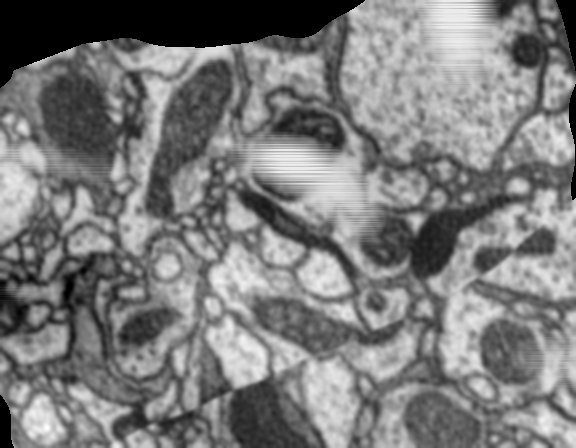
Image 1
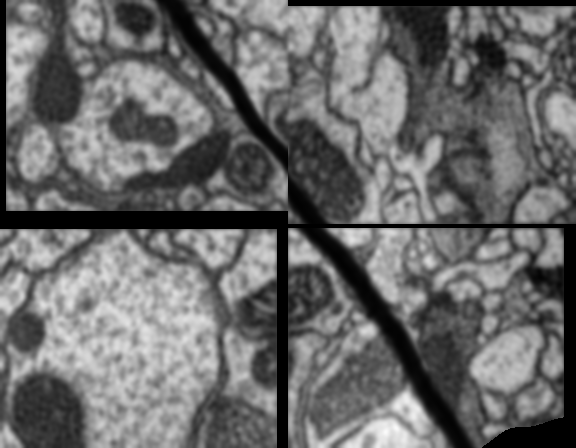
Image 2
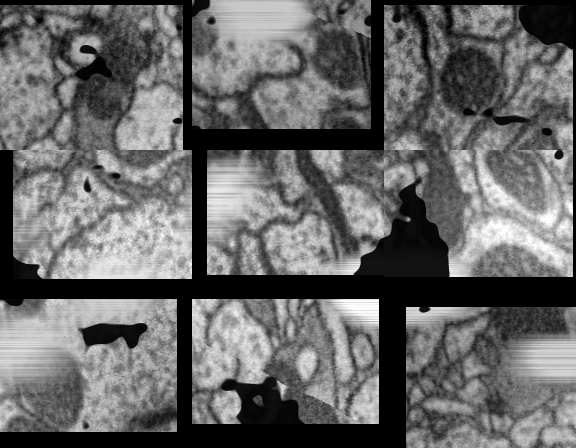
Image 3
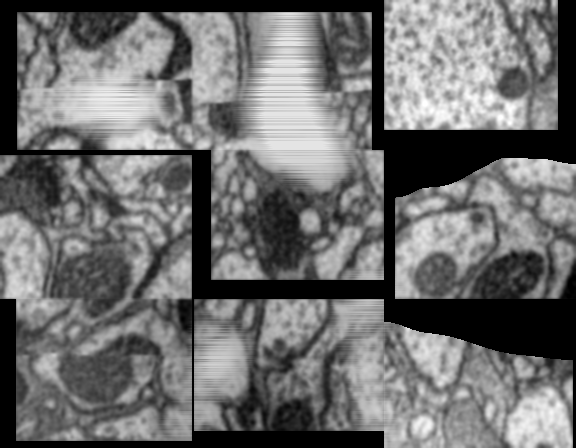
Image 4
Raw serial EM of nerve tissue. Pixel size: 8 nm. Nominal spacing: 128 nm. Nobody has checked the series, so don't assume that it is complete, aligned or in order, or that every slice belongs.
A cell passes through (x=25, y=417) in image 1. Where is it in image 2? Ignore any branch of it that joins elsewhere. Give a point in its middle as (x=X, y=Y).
(x=565, y=117)

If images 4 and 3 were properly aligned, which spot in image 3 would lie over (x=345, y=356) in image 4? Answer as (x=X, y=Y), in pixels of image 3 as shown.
(x=421, y=10)

